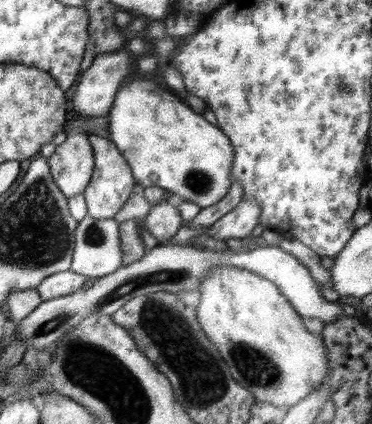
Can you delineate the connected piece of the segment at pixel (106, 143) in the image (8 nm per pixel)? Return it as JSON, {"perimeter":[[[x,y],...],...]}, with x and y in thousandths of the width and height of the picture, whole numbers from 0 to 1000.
{"perimeter":[[[239,316],[237,325],[250,347],[253,399],[245,425],[220,458],[231,474],[234,509],[261,519],[301,517],[341,479],[366,429],[341,380],[304,333],[290,323],[255,316]]]}

